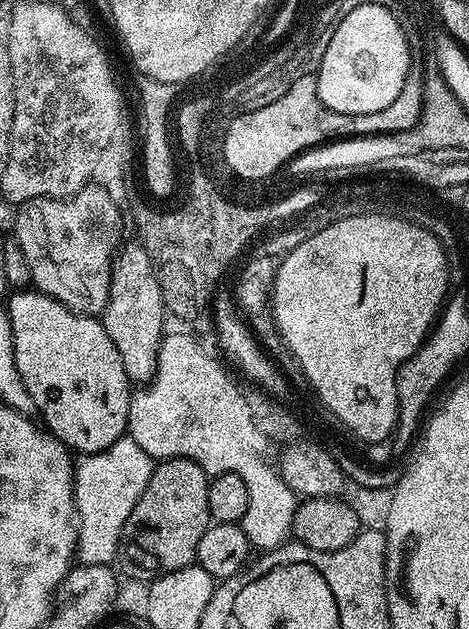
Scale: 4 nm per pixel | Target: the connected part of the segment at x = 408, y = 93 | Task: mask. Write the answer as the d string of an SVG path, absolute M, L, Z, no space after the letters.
M417 67L408 70L398 98L394 98L386 110L376 110L374 114L342 114L338 110L330 110L316 96L315 75L301 76L292 83L290 90L286 90L286 94L271 102L270 106L236 121L236 127L228 136L228 160L232 160L232 168L236 168L236 172L244 172L244 176L263 176L271 172L276 164L293 160L300 153L319 148L322 142L345 133L382 136L410 130L421 114L425 71L426 68Z

